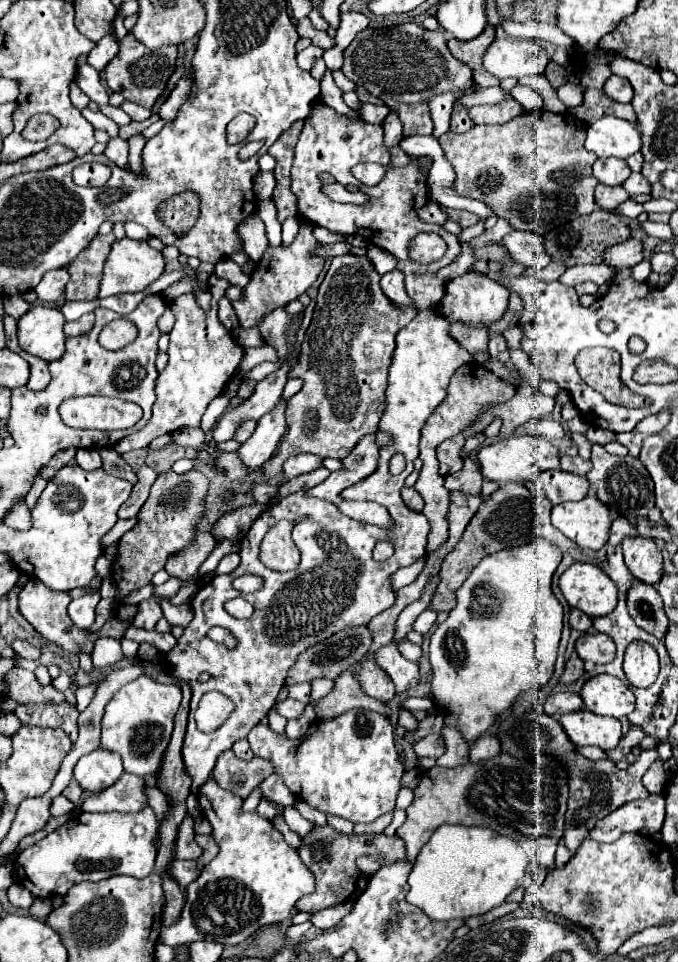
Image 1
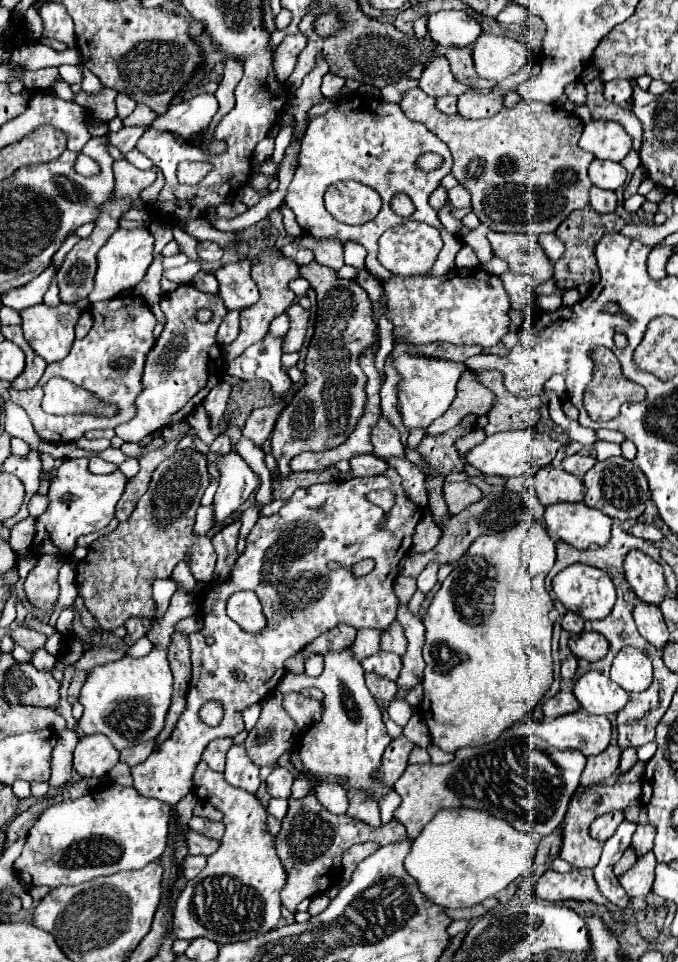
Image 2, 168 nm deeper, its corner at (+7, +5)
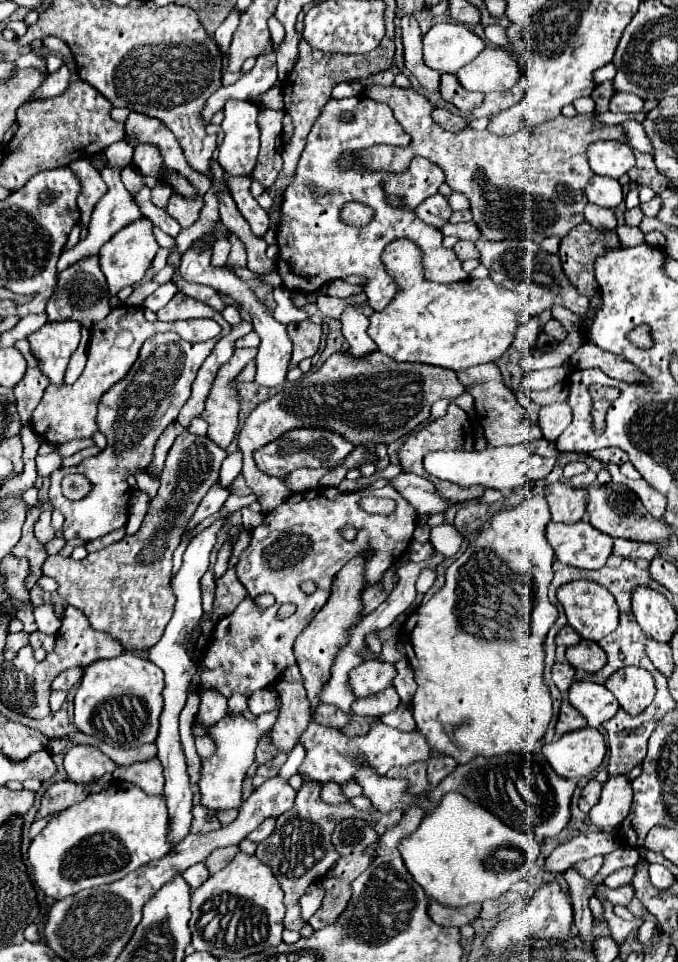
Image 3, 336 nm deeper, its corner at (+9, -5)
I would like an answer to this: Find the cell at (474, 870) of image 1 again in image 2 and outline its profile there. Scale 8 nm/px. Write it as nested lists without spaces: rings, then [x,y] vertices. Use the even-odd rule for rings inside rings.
[[[440,810],[412,842],[410,854],[404,860],[406,872],[418,882],[420,892],[430,902],[436,902],[442,908],[470,908],[486,898],[504,890],[512,880],[528,876],[536,852],[536,842],[532,836],[514,830],[508,822],[498,820],[482,810]]]

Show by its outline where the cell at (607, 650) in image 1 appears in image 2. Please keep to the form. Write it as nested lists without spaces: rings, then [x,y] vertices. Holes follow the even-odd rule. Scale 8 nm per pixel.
[[[594,630],[572,634],[568,646],[576,658],[584,658],[590,662],[602,660],[608,654],[608,642]]]

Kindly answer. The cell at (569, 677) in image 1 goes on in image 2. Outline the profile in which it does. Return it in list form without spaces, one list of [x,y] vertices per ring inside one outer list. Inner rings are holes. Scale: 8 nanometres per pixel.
[[[566,656],[564,660],[562,660],[562,678],[564,680],[572,680],[574,678],[574,672],[576,672],[576,666],[578,666],[578,660],[576,660],[576,656]]]

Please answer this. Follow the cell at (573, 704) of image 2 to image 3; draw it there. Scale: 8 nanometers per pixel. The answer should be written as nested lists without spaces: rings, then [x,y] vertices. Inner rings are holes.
[[[564,700],[562,708],[560,708],[558,722],[556,722],[556,734],[562,736],[566,732],[574,732],[580,728],[586,728],[586,720],[572,708],[572,704],[568,700]]]

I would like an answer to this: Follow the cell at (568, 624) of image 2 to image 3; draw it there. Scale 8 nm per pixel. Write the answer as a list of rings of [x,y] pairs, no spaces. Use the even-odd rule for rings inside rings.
[[[564,626],[558,634],[556,634],[556,646],[566,646],[566,648],[570,648],[570,646],[574,646],[574,644],[578,644],[580,642],[580,636],[576,634],[576,630],[572,628],[572,626]]]

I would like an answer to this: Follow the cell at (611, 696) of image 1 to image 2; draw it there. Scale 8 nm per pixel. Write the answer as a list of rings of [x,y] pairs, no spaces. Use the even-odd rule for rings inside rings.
[[[590,670],[574,684],[574,696],[588,714],[616,714],[628,704],[630,694],[606,674]]]

